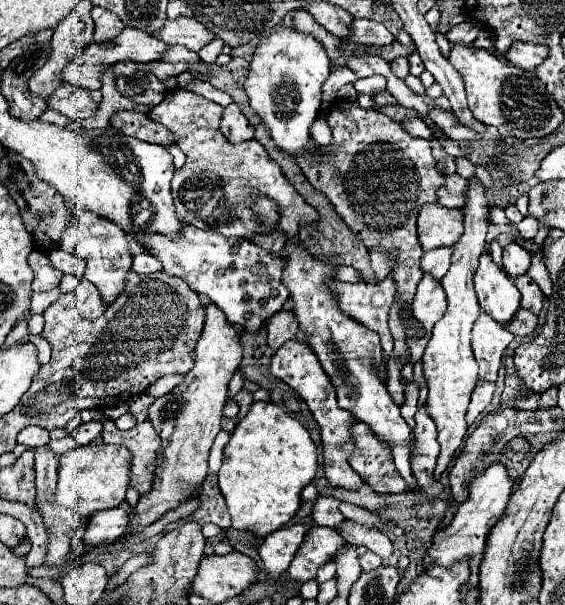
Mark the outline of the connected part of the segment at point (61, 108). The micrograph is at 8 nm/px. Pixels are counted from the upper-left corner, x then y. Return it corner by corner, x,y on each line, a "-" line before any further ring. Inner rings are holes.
63,83
53,97
47,101
49,109
55,109
57,113
69,117
71,121
83,121
95,115
95,111
99,109
99,103
91,99
89,91
77,87
77,85
69,85

